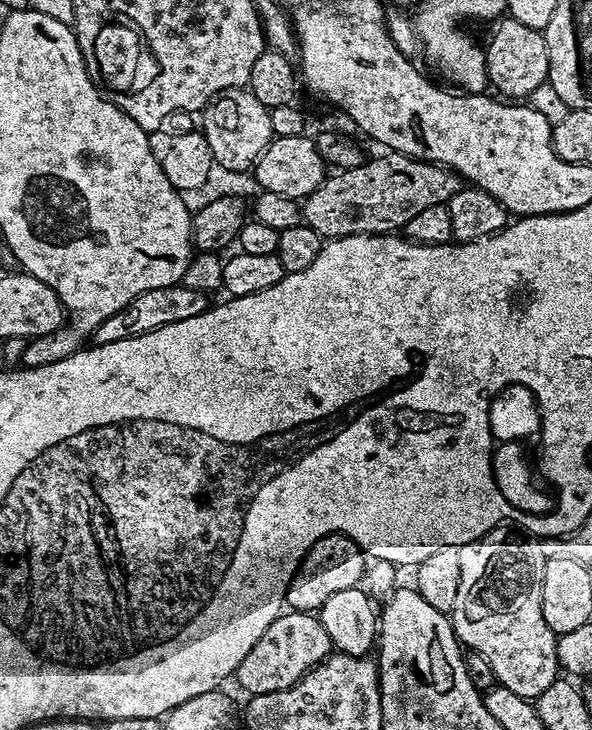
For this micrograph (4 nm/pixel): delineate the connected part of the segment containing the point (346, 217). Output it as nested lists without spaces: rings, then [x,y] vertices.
[[[385,151],[384,156],[365,159],[363,164],[329,175],[302,201],[302,220],[322,238],[354,234],[392,234],[402,230],[410,218],[430,206],[447,204],[462,187],[458,173],[429,160],[415,160],[400,152]]]

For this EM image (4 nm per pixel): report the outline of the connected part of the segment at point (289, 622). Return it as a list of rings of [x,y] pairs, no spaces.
[[[284,610],[274,618],[274,622],[270,622],[270,626],[266,626],[266,634],[254,642],[254,650],[242,658],[234,673],[234,680],[248,691],[249,697],[286,690],[333,652],[330,634],[322,630],[319,615]]]

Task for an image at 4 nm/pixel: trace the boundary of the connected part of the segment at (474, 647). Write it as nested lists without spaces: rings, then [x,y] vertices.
[[[501,522],[477,540],[461,544],[460,553],[462,582],[458,582],[458,598],[450,614],[456,639],[465,649],[476,652],[490,662],[490,670],[494,670],[499,687],[514,690],[514,694],[522,694],[522,698],[535,701],[542,690],[546,690],[546,686],[558,679],[558,637],[550,630],[550,626],[546,626],[546,618],[542,618],[542,578],[546,578],[546,562],[549,558],[544,552],[541,537],[533,536],[523,527]]]

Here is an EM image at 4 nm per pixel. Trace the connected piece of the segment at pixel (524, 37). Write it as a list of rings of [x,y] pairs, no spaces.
[[[510,15],[497,19],[494,27],[496,29],[484,48],[489,85],[493,89],[496,87],[504,98],[531,97],[532,92],[545,84],[548,78],[548,55],[543,31],[526,26]]]

